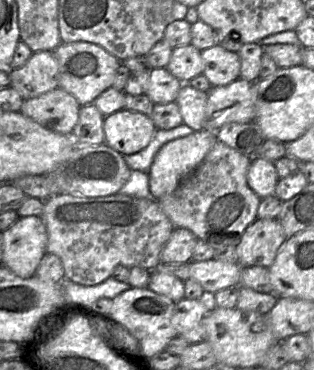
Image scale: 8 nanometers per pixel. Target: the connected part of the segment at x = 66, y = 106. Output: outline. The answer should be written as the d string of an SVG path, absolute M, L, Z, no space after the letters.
M57 87L24 100L20 112L51 131L71 135L78 123L80 108L71 94Z

